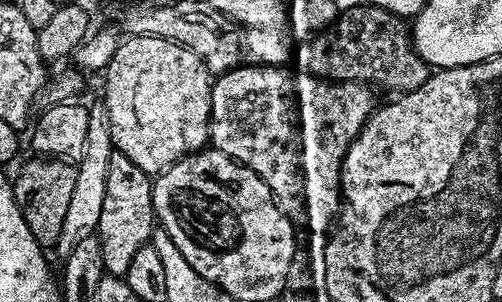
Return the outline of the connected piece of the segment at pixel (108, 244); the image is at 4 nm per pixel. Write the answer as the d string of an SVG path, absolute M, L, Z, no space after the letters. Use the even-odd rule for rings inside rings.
M112 149L105 184L105 208L101 212L97 231L101 244L101 260L108 275L126 275L137 248L152 241L153 231L157 226L155 210L151 206L152 185L153 178L150 175L143 172L137 164L133 164L121 151Z

